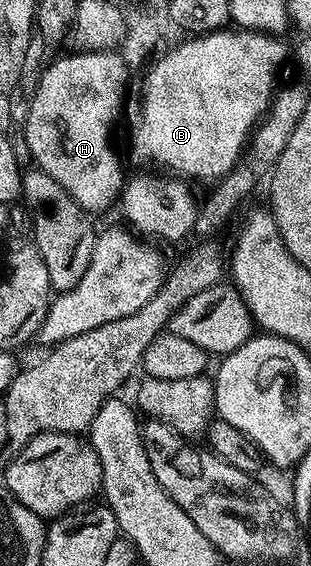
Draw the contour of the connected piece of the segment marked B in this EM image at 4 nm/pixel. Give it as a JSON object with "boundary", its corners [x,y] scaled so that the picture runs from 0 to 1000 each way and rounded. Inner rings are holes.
{"boundary":[[[791,51],[669,55],[662,62],[592,69],[601,71],[543,85],[457,127],[460,191],[447,196],[447,254],[434,267],[498,288],[527,288],[592,318],[704,320],[772,293],[768,279],[788,274],[814,233],[871,194],[900,145],[897,124],[929,104],[929,83],[897,71],[907,67],[894,60]]]}

